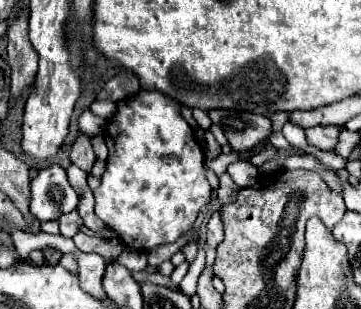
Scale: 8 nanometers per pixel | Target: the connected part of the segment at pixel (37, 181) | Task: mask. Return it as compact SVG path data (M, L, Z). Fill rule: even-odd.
M49 165L39 169L31 181L29 213L39 221L53 221L77 207L77 193L71 189L65 169Z

